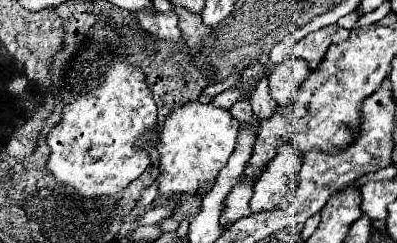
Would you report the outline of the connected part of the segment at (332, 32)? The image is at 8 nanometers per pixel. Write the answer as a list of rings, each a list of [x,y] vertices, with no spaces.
[[[336,23],[324,27],[313,34],[308,34],[293,46],[293,54],[303,58],[309,68],[317,68],[317,64],[323,60],[325,53],[333,42],[344,41],[348,38],[350,31],[338,26]]]

